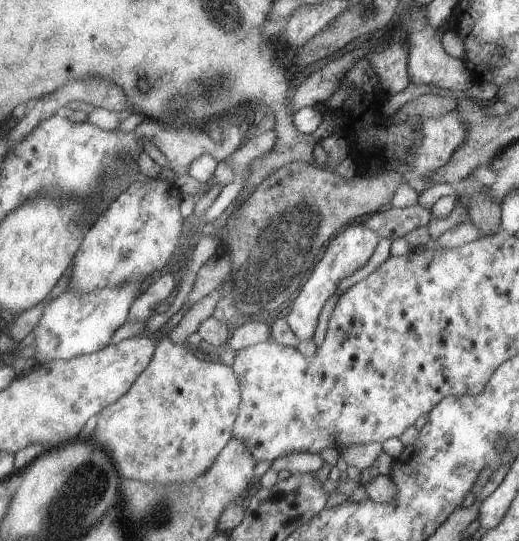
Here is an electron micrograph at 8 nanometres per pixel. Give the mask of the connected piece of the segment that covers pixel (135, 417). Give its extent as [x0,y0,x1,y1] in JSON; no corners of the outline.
[89,337,241,483]

